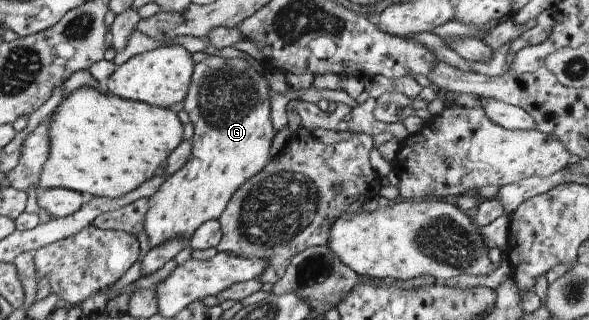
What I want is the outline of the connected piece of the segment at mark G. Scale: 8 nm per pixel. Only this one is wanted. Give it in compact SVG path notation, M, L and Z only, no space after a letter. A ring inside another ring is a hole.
M229 51L229 56L209 55L193 67L191 84L184 100L184 108L194 128L191 137L192 149L186 163L166 178L149 197L149 208L145 215L144 231L151 247L163 244L172 238L186 238L205 221L217 220L223 214L234 192L245 181L260 173L270 159L272 139L277 133L270 118L270 87L266 76L254 67L254 60L246 54Z

